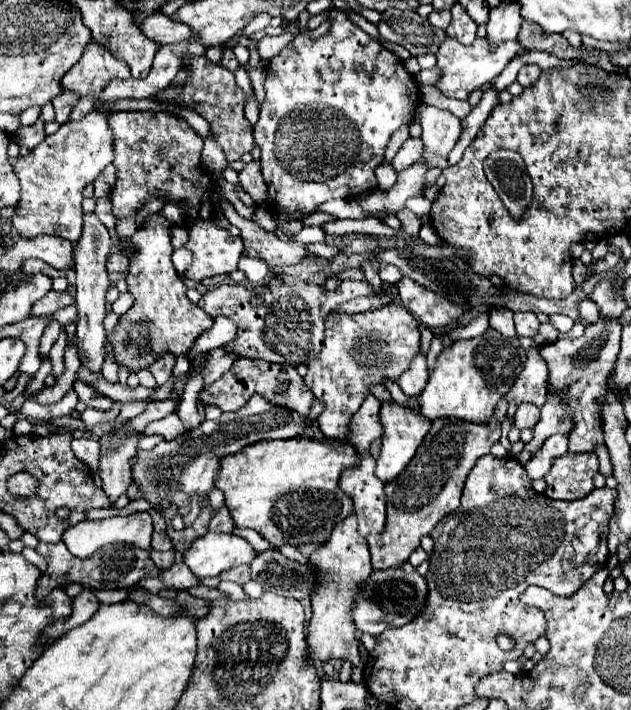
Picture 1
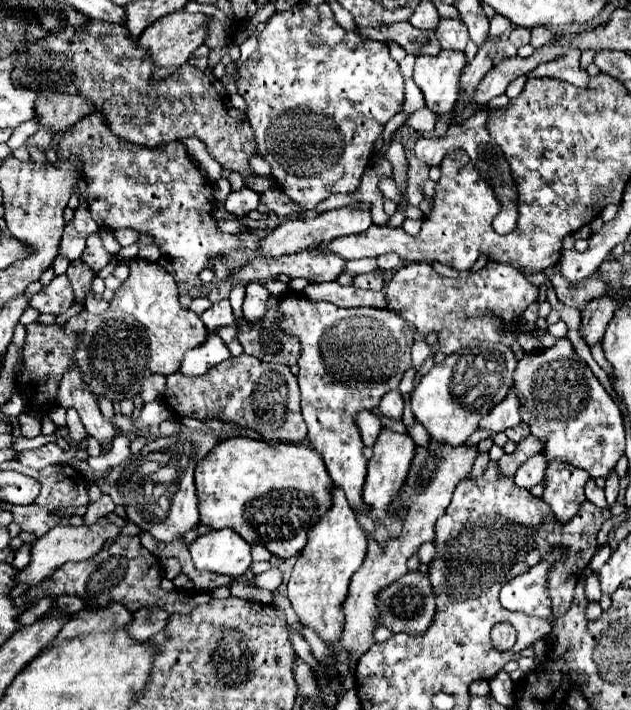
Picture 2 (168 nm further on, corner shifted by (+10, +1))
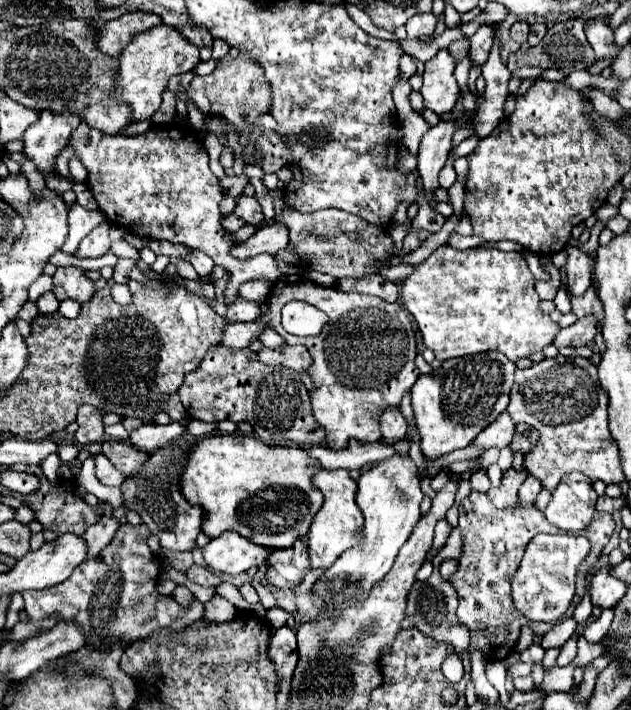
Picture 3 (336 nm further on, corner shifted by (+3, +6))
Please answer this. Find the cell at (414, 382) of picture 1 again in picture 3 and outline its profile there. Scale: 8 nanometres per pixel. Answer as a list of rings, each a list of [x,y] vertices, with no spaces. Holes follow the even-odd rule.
[[[386,410],[380,418],[380,426],[382,426],[382,444],[394,446],[398,440],[402,440],[406,436],[406,420],[400,414],[400,410]]]

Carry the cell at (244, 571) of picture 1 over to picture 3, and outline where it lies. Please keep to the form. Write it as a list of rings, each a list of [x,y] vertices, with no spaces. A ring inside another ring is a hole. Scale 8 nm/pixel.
[[[196,564],[186,572],[186,578],[188,578],[190,582],[200,584],[200,586],[218,586],[218,584],[222,582],[218,576],[212,574],[212,570],[202,568],[202,566],[196,566]]]

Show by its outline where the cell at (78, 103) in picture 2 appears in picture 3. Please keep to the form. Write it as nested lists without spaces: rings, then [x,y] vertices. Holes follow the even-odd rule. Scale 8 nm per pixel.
[[[48,110],[40,112],[36,124],[32,124],[22,140],[24,140],[24,156],[34,162],[38,172],[48,178],[56,172],[56,158],[68,146],[68,138],[78,128],[80,118],[76,114],[52,114]]]

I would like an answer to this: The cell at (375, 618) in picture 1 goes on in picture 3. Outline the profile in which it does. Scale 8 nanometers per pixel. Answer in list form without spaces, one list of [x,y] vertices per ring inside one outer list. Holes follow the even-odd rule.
[[[434,568],[432,576],[428,582],[416,582],[412,592],[408,594],[408,608],[406,614],[414,618],[416,628],[426,634],[432,636],[434,640],[440,642],[450,642],[456,650],[468,650],[468,630],[464,630],[464,626],[460,626],[458,618],[456,618],[456,608],[458,608],[458,594],[456,588],[452,586],[450,580],[444,580],[438,572],[438,568]]]

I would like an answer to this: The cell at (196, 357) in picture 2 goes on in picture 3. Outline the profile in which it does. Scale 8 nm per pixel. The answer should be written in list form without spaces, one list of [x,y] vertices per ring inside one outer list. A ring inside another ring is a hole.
[[[298,274],[280,276],[270,290],[268,312],[254,322],[228,324],[224,328],[222,344],[228,348],[246,348],[262,334],[266,326],[274,328],[288,344],[302,344],[312,354],[312,412],[326,430],[326,444],[330,450],[345,449],[350,440],[358,440],[361,444],[380,440],[380,414],[388,408],[398,408],[402,396],[410,392],[420,376],[414,366],[416,338],[410,316],[398,302],[390,304],[370,294],[324,288]],[[290,300],[306,300],[328,314],[330,320],[318,336],[300,338],[284,330],[280,324],[280,310]]]

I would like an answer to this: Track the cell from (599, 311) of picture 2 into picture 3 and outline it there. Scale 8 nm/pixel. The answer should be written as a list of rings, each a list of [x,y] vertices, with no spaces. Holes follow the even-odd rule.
[[[592,316],[588,318],[580,318],[576,324],[564,328],[558,332],[554,346],[566,348],[566,346],[586,346],[588,342],[592,342],[596,336],[596,320]]]

